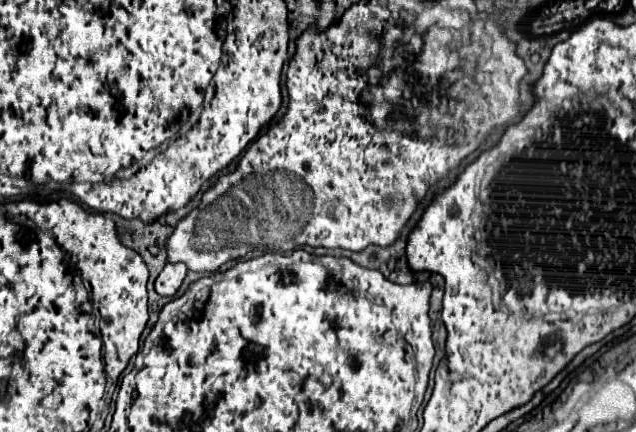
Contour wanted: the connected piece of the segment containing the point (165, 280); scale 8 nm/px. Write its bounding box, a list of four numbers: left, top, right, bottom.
[155,262,187,296]

